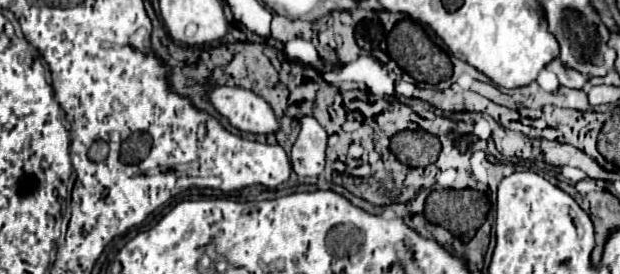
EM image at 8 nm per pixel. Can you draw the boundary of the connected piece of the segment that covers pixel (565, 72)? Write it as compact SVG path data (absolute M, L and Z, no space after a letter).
M554 59L548 69L552 73L556 73L560 85L568 87L568 89L584 89L586 85L586 79L580 75L580 73L574 73L574 69L562 69L562 65L558 65L558 59Z

